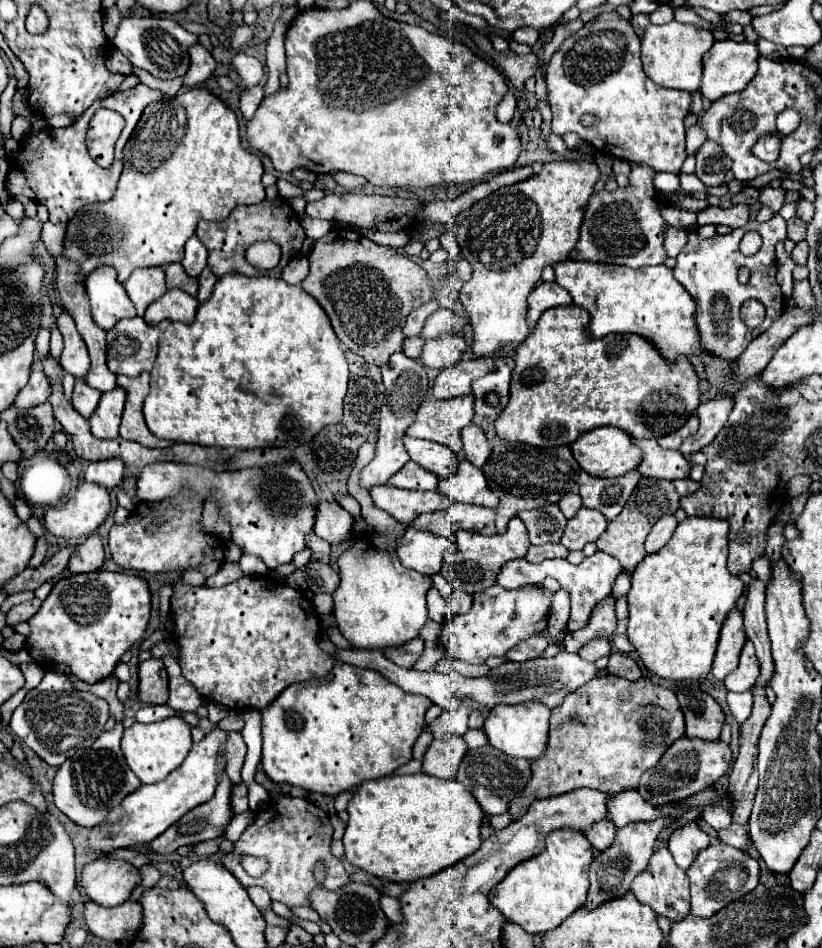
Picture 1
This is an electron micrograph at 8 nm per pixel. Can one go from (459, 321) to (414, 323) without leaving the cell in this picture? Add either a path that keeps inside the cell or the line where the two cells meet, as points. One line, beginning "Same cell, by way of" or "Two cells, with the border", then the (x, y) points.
Two cells, with the border (418, 336), (419, 332), (423, 329), (425, 320), (431, 314), (433, 314), (433, 312), (436, 312), (440, 307)

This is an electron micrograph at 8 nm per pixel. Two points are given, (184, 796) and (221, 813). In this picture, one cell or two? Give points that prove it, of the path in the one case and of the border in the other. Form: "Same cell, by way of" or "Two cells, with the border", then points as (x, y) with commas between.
Two cells, with the border (151, 840), (163, 834), (169, 826), (175, 824), (187, 812), (196, 808), (199, 804), (204, 804), (211, 800), (217, 789), (220, 775), (225, 773)

